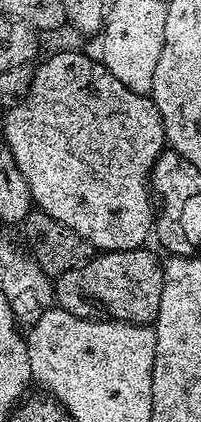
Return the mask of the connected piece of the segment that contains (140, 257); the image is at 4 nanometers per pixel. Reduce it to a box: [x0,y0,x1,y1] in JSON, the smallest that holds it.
[55,248,164,324]

